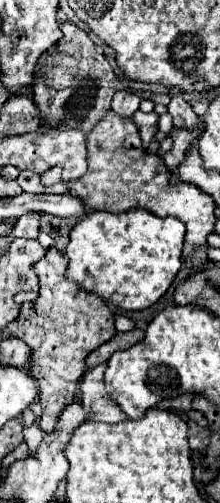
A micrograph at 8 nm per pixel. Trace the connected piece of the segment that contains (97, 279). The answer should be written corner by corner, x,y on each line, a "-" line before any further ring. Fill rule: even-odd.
130,209
126,213
106,213
92,211
84,215
76,227
70,231
70,243
66,247
68,257
68,279
80,283
86,291
100,295
104,301
126,309
142,311
152,307
172,285
176,273
182,267
182,245
184,245
186,227
174,217
156,217
144,209

